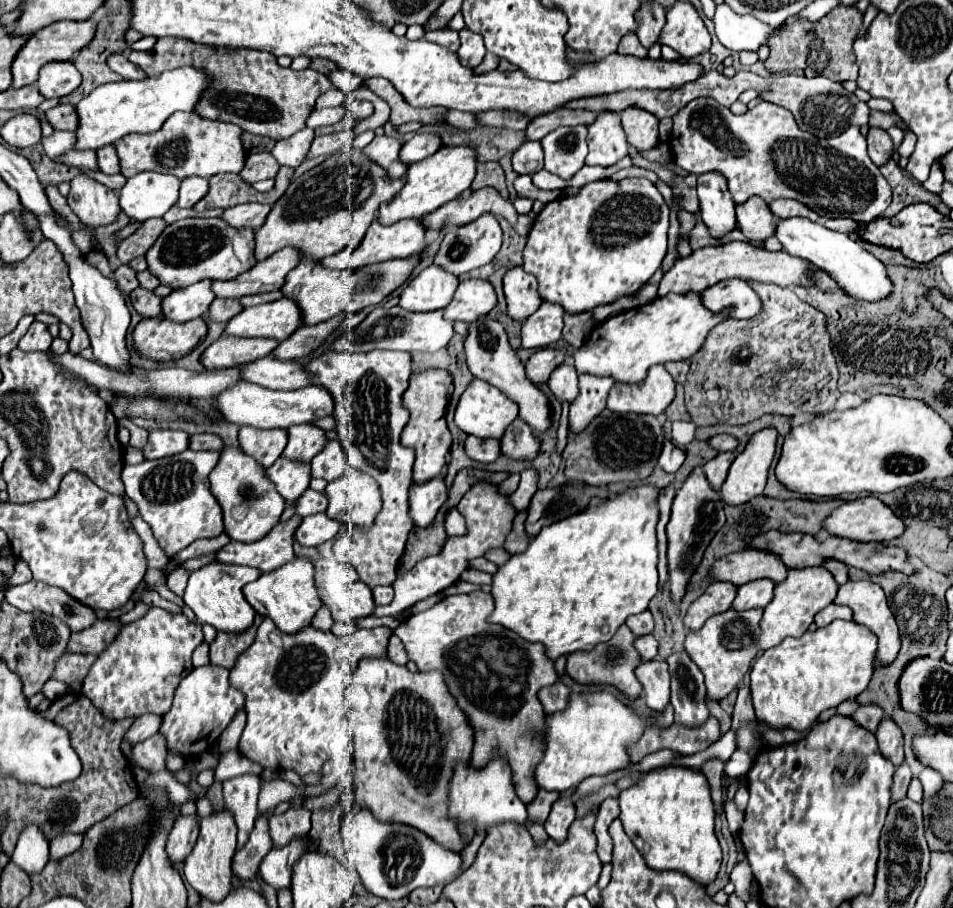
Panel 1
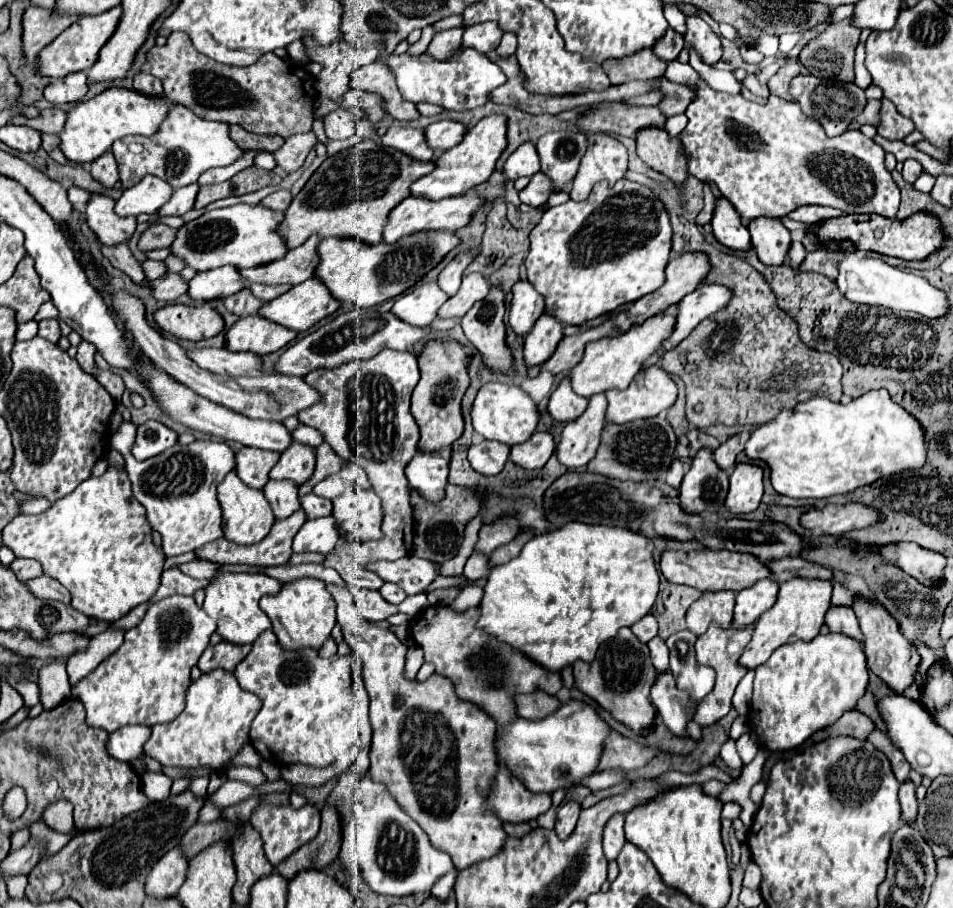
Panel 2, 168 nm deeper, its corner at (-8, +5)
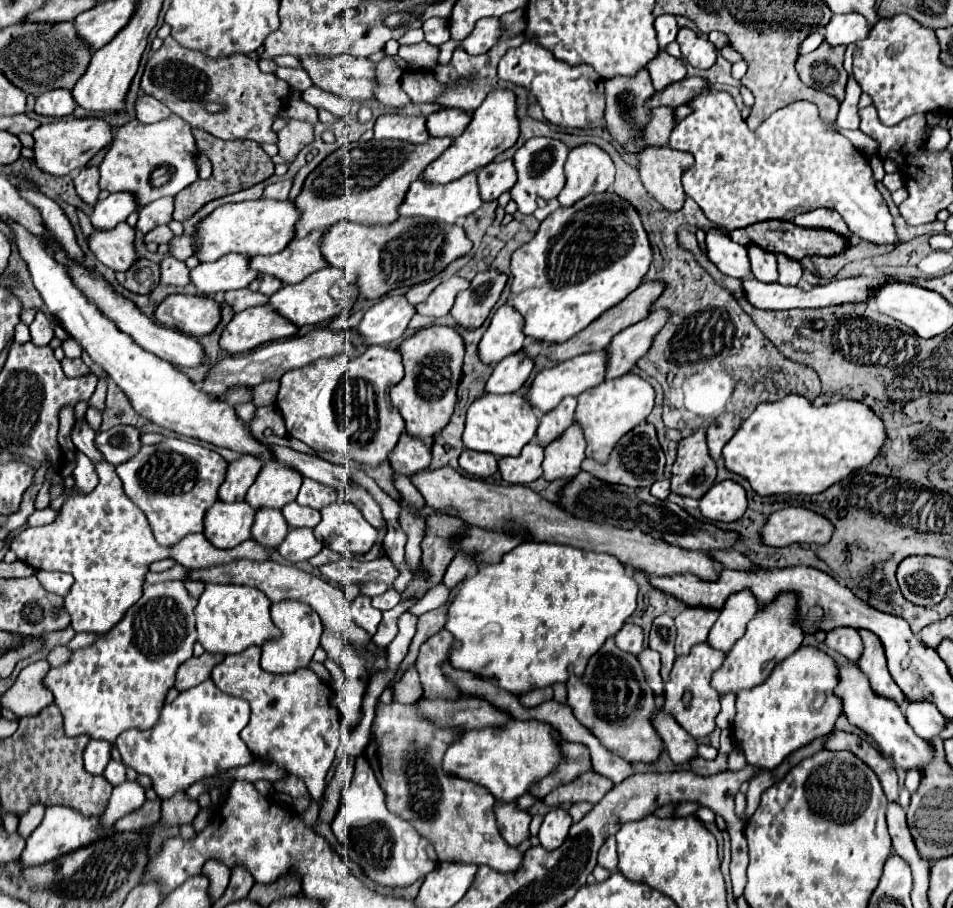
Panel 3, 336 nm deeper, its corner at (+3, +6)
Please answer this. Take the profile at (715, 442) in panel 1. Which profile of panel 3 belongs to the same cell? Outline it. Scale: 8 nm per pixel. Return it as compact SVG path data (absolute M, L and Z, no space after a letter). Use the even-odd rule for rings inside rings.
M792 394L776 402L766 402L756 406L750 418L742 422L736 436L728 440L722 450L726 470L746 478L758 496L772 494L820 494L828 486L846 478L850 472L868 466L878 450L884 446L886 432L884 424L866 404L854 400L840 400L836 404L812 406L806 398Z

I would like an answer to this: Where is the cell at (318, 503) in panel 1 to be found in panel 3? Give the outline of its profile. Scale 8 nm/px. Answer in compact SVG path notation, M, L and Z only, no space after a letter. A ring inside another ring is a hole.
M290 502L282 508L282 514L288 522L290 528L316 528L316 524L320 522L320 512L308 506L300 506L298 502Z

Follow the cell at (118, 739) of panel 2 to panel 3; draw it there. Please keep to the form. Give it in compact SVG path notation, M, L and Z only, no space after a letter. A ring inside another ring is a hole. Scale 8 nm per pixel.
M90 740L84 750L84 770L88 774L102 774L110 762L110 744L104 740Z

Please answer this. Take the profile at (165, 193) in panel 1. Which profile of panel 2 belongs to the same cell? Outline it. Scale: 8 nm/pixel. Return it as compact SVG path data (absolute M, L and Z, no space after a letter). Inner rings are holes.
M145 175L139 185L133 185L123 191L115 205L115 213L121 217L127 215L155 215L173 195L173 187L155 175Z

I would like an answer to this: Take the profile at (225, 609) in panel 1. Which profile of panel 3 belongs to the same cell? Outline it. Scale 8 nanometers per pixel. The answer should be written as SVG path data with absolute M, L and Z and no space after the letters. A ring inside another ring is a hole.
M208 584L196 606L198 642L210 654L240 654L250 646L262 646L280 638L280 630L270 620L270 600L250 586Z

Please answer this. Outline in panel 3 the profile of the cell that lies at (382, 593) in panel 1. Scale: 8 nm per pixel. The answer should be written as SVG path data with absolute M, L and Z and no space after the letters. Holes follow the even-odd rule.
M394 588L388 590L388 592L384 592L384 594L380 594L380 596L376 596L376 598L372 598L372 606L378 608L378 610L382 610L382 612L394 608L398 602L400 602L400 594Z

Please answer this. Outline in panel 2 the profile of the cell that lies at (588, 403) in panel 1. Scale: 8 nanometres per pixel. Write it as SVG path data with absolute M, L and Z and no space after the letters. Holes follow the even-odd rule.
M599 393L589 399L587 411L579 415L579 419L565 425L557 447L557 459L565 467L583 467L595 457L595 451L599 447L599 435L605 425L605 413L607 397L605 393Z

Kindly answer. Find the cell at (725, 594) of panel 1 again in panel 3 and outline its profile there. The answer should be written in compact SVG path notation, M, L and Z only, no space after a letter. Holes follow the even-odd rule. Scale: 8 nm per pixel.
M684 608L676 616L676 656L686 656L692 646L706 642L710 626L718 618L718 610Z

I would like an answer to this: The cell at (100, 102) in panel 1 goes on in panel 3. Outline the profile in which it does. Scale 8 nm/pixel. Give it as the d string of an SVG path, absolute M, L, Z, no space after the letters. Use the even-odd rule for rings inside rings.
M98 118L84 120L56 120L52 124L38 126L34 132L34 160L36 166L50 176L66 176L74 170L84 168L96 152L100 152L112 140L110 126Z

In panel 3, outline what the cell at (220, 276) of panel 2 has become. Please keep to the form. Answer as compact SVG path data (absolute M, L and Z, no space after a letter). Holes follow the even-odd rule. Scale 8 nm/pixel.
M228 254L216 262L200 262L190 272L192 284L204 296L246 288L258 276L256 270L248 270L248 260L244 254Z

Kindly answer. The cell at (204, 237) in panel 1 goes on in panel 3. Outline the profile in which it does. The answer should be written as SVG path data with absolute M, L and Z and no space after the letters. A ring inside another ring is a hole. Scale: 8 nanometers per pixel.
M252 200L238 204L224 204L216 208L208 218L204 218L194 234L198 240L198 258L200 262L212 262L230 252L258 256L258 254L276 254L282 252L294 238L294 224L298 222L300 212L290 200Z

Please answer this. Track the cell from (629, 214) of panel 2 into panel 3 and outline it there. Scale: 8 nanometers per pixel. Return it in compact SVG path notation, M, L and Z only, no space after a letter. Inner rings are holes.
M614 192L588 194L570 208L558 208L540 224L534 238L512 254L514 282L510 302L524 318L524 336L548 344L566 342L634 292L642 284L650 262L652 248L636 208Z

